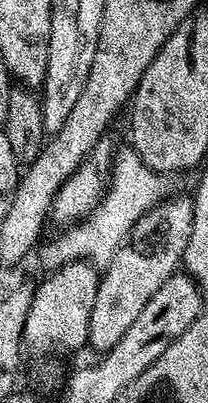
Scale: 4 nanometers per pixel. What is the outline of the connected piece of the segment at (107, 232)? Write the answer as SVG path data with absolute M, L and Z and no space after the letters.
M126 150L114 156L107 192L103 194L103 200L87 214L87 218L70 224L66 229L60 230L63 232L56 239L42 244L43 263L47 269L54 269L78 259L85 259L100 269L106 268L115 252L124 245L126 235L131 230L136 230L139 219L151 208L158 206L168 198L168 176L163 173L139 175L141 164L134 150Z

